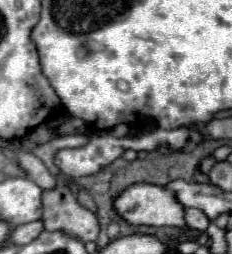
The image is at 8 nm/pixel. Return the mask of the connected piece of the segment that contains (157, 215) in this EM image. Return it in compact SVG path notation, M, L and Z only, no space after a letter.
M137 183L113 201L113 209L131 225L185 227L185 207L165 187Z

